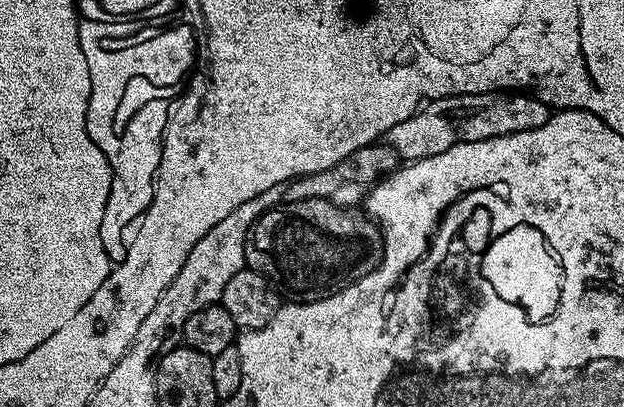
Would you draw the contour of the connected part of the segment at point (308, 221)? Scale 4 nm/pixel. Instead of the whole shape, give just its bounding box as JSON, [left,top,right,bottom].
[244,198,383,300]

